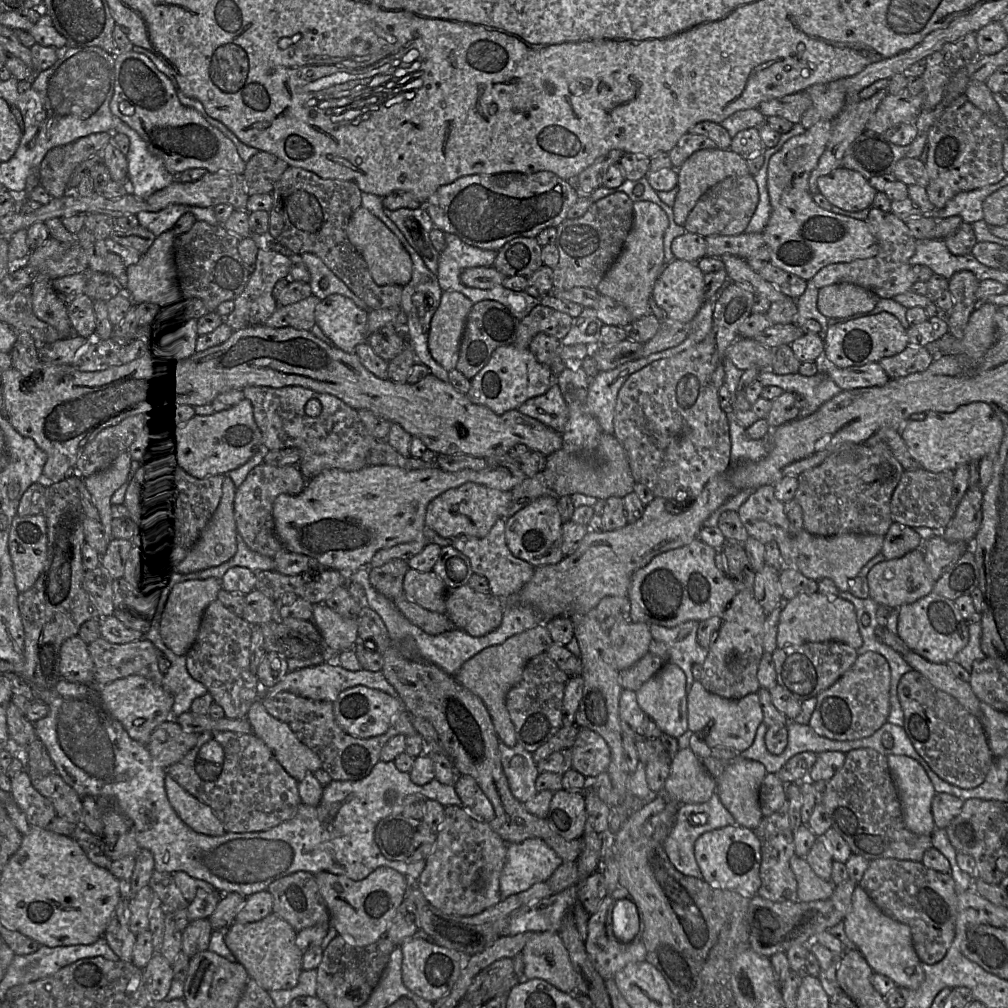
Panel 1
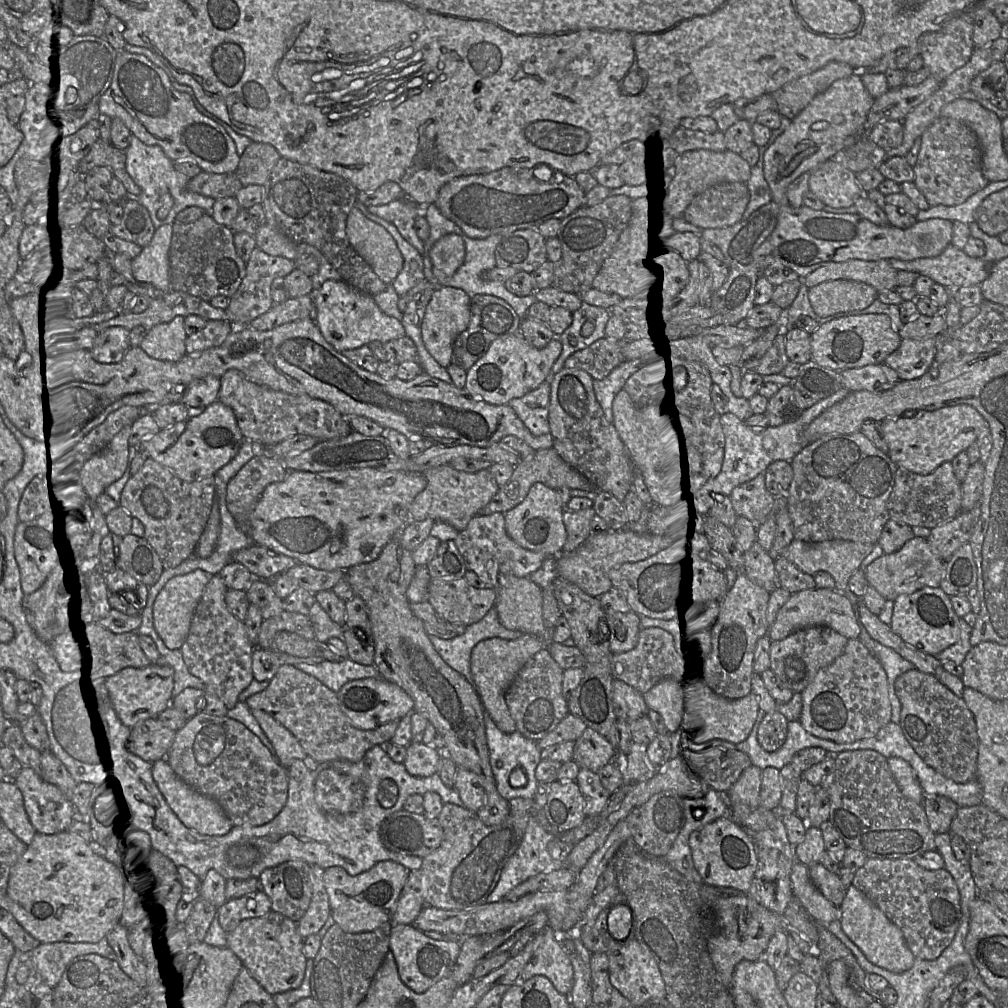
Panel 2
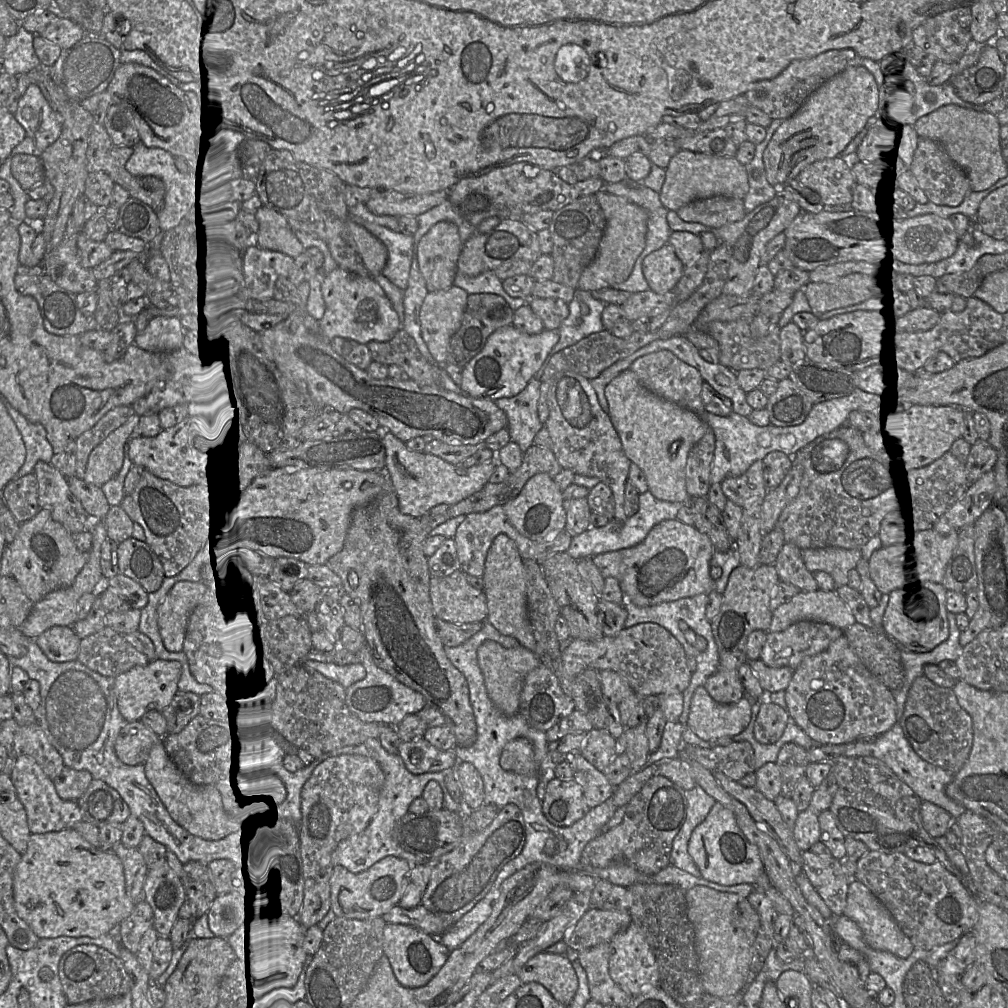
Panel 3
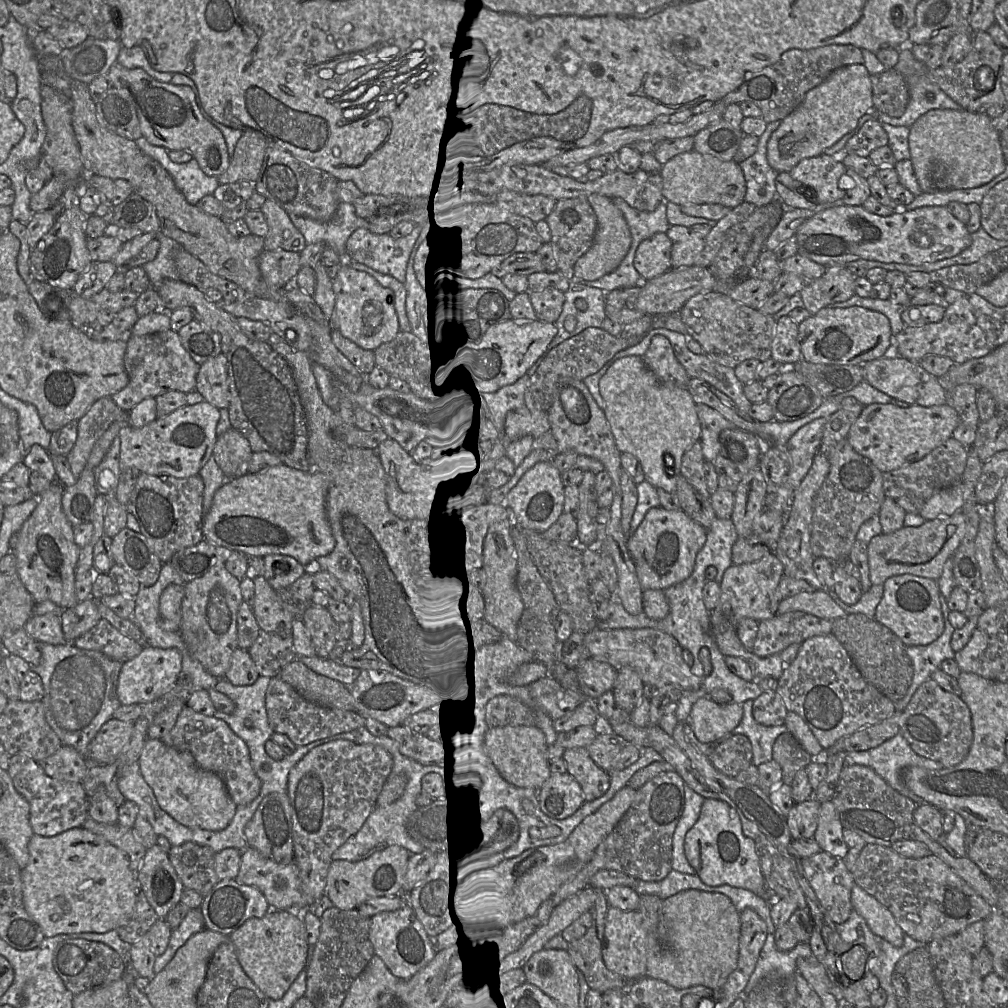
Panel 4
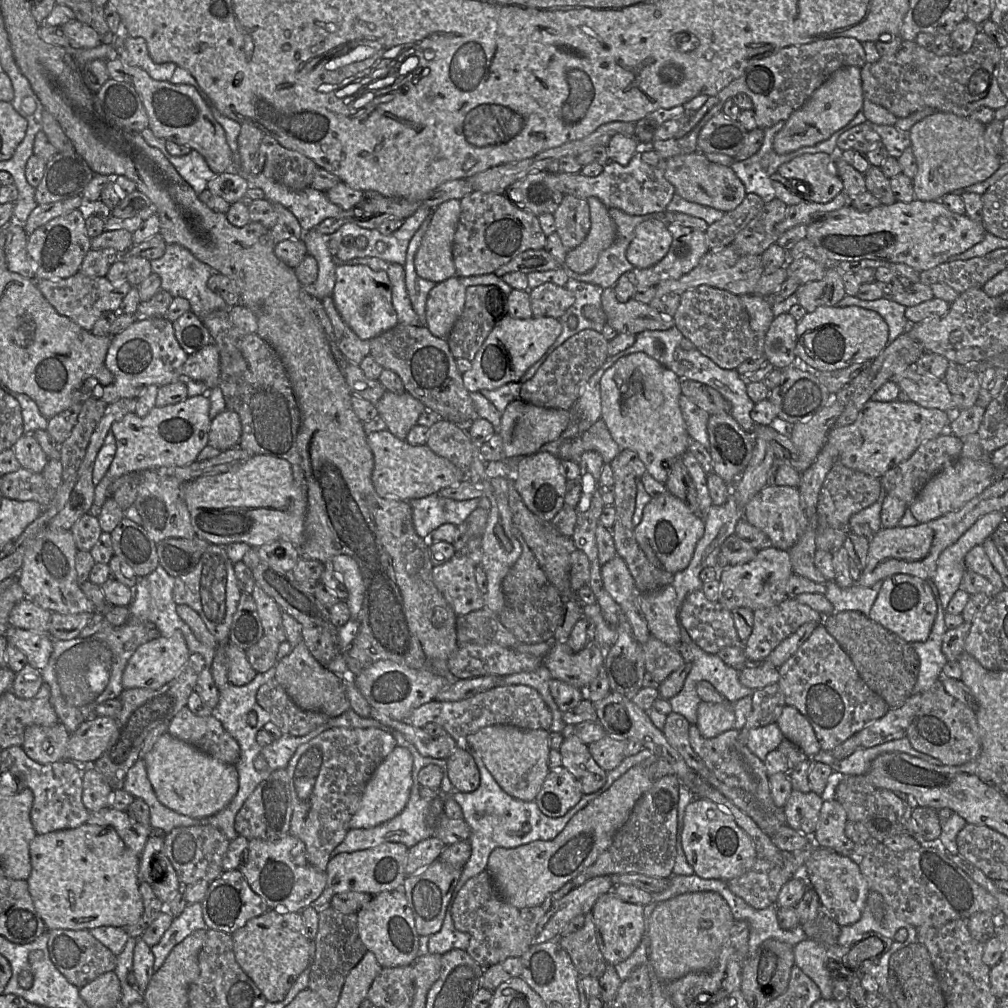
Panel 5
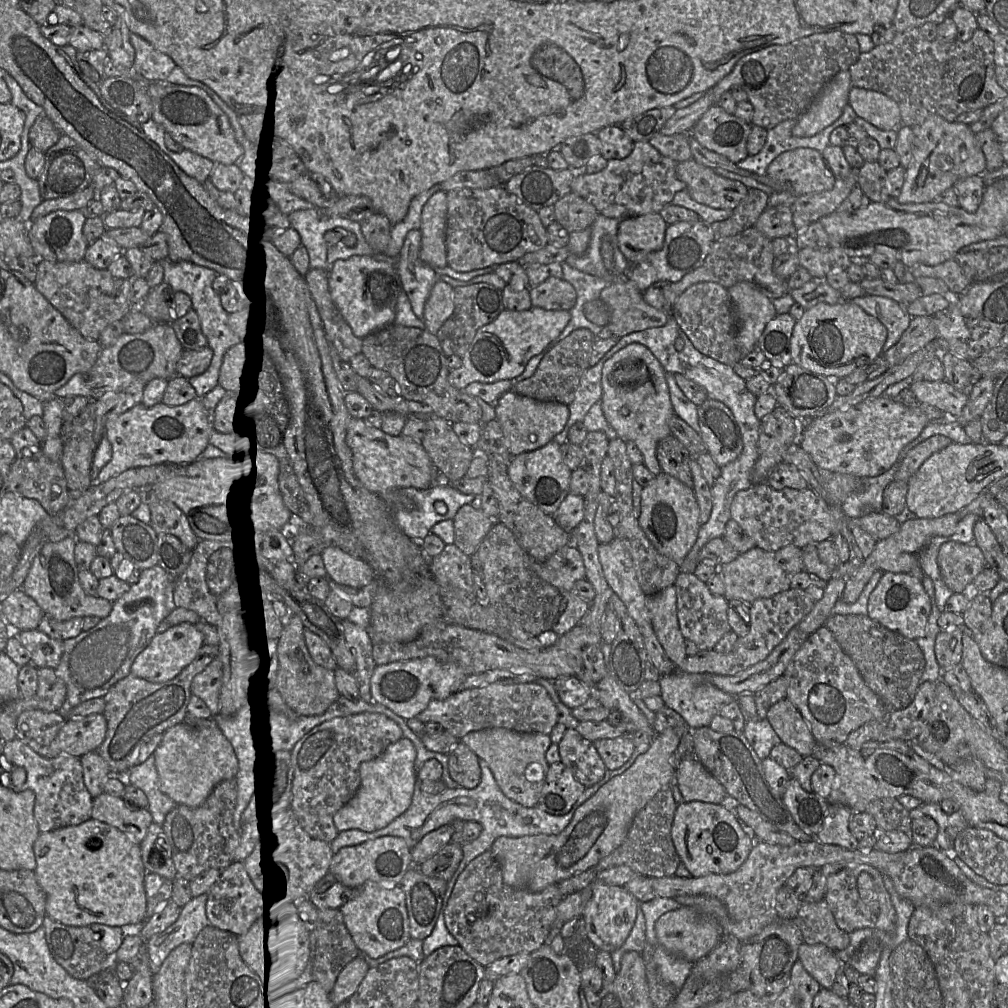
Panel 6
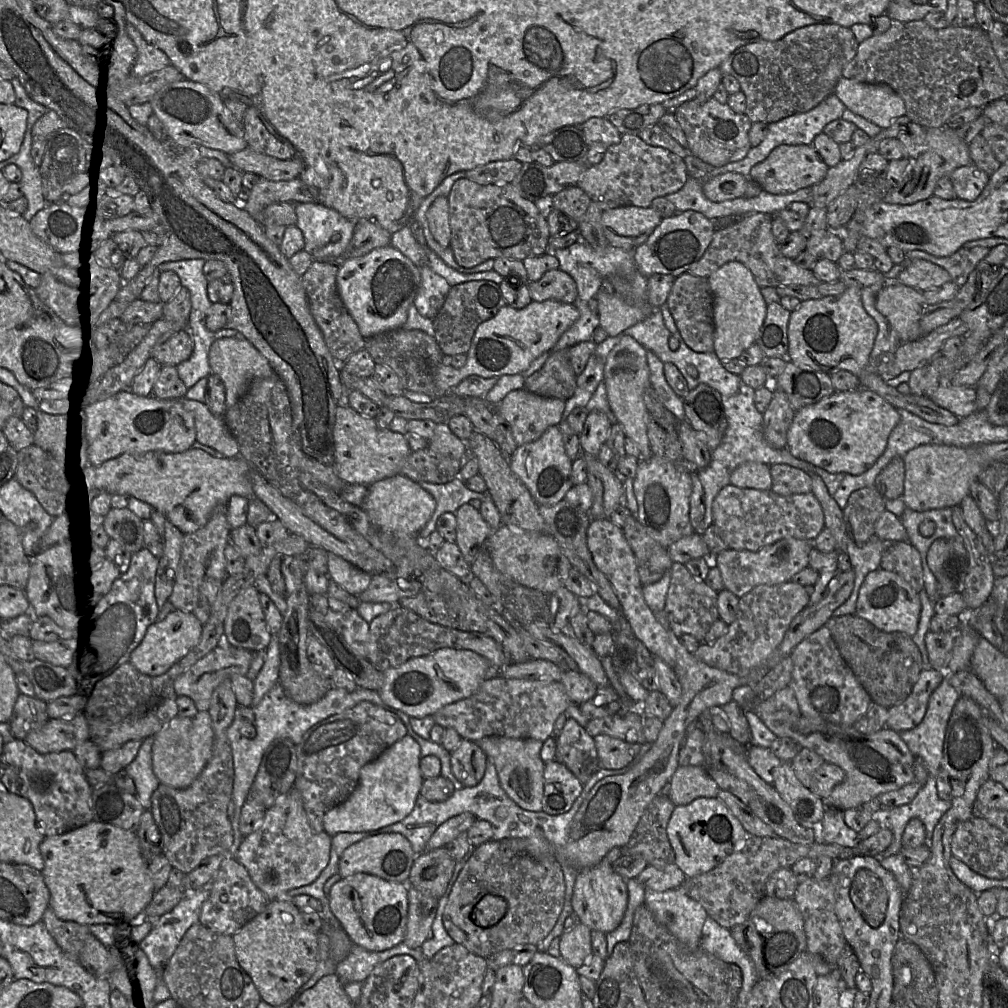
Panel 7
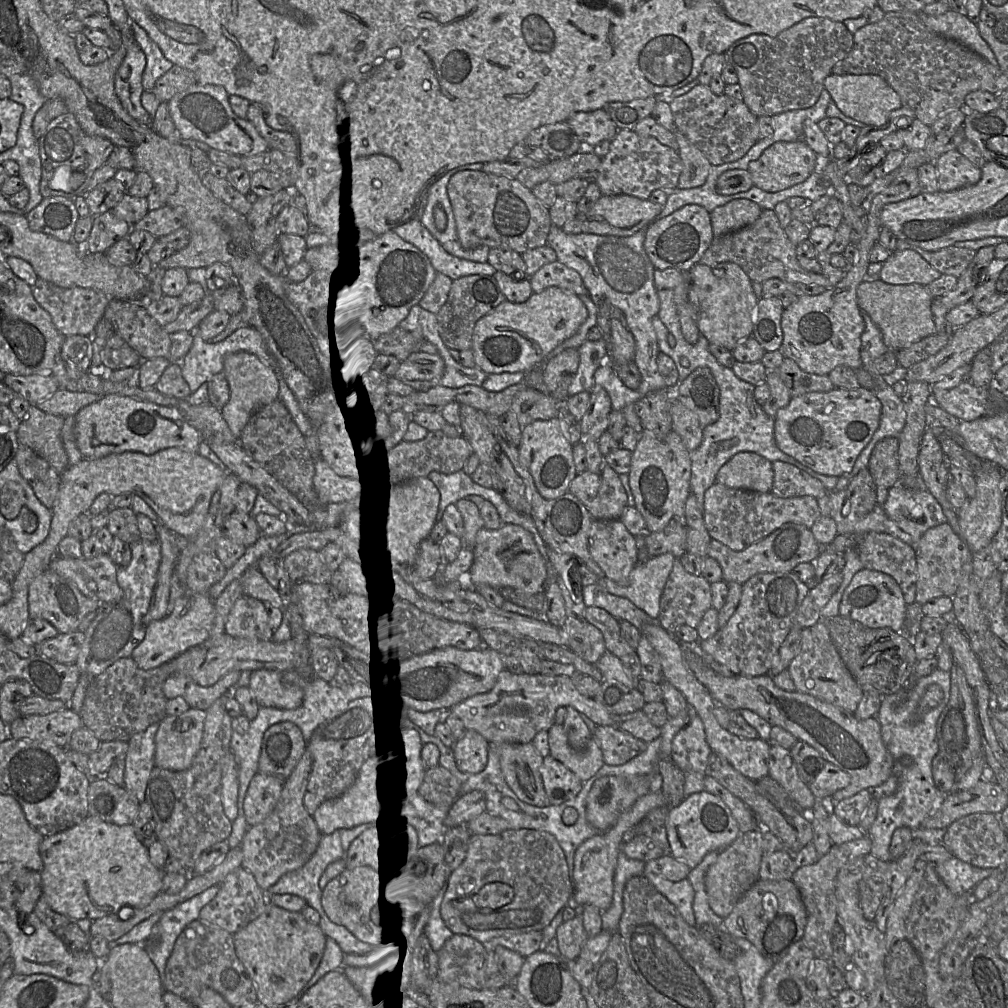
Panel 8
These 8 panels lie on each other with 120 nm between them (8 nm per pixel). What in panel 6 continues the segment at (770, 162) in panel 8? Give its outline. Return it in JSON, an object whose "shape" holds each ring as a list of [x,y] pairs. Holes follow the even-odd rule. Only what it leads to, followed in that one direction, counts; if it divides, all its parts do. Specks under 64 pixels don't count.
{"shape":[[[806,147],[781,153],[769,164],[765,176],[757,176],[751,173],[750,177],[770,186],[776,192],[788,191],[796,195],[797,198],[808,193],[831,190],[836,180],[822,153]]]}

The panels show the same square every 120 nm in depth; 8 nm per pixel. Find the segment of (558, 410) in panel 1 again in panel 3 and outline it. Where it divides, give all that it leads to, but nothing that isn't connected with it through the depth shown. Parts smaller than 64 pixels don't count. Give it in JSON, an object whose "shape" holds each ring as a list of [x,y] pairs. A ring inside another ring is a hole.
{"shape":[[[533,378],[516,396],[494,401],[507,416],[506,428],[511,441],[518,444],[523,453],[533,445],[536,434],[544,426],[538,416],[540,384],[540,380]]]}

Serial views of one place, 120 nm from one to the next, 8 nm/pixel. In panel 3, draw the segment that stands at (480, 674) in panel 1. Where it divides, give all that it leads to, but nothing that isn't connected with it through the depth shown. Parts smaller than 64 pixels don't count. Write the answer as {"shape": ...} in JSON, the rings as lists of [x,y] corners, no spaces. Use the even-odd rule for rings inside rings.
{"shape":[[[487,640],[479,646],[477,658],[491,701],[507,716],[518,713],[520,694],[525,678],[541,664],[537,655],[522,645],[515,648],[505,648],[495,641]]]}

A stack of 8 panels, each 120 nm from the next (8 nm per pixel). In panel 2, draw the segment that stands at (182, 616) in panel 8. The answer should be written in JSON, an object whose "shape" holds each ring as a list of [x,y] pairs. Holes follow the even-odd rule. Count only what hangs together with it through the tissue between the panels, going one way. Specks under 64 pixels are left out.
{"shape":[[[150,664],[145,668],[127,667],[113,675],[107,682],[111,701],[124,725],[132,729],[170,707],[174,688],[174,670],[169,666]]]}

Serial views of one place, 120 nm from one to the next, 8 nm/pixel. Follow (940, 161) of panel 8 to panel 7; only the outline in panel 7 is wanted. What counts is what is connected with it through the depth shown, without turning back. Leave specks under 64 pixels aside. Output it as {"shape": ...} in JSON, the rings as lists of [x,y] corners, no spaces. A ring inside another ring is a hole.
{"shape":[[[970,164],[956,168],[949,175],[949,179],[956,198],[974,201],[986,186],[989,175]]]}

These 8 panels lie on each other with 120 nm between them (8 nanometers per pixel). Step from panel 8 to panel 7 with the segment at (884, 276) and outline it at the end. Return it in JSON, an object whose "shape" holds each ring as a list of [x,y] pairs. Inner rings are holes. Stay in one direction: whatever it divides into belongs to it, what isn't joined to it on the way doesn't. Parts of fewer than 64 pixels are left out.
{"shape":[[[905,254],[904,268],[897,281],[918,291],[925,291],[942,286],[951,281],[951,278],[947,271],[931,262],[922,259],[908,260]]]}

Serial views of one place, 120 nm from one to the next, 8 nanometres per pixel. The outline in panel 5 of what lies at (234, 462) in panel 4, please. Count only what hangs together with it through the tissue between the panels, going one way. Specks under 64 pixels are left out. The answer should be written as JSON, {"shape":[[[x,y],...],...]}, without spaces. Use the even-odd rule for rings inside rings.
{"shape":[[[226,408],[211,420],[208,444],[220,452],[238,446],[242,426],[236,412]]]}

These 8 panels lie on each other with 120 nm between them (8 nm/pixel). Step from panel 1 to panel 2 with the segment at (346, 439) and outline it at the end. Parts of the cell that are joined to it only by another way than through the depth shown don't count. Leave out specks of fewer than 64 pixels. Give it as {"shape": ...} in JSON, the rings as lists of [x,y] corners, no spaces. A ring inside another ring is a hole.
{"shape":[[[230,369],[220,377],[218,401],[234,411],[244,438],[260,447],[276,445],[298,434],[315,437],[320,442],[342,438],[353,431],[349,419],[331,404],[307,395],[294,395],[261,386],[236,369]]]}

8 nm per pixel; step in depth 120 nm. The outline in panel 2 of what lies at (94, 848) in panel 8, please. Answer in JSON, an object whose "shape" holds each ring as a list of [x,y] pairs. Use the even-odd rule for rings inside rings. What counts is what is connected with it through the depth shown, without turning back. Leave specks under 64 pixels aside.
{"shape":[[[63,831],[35,833],[8,879],[9,910],[40,943],[96,943],[120,923],[126,894],[126,871],[96,854],[81,837]]]}

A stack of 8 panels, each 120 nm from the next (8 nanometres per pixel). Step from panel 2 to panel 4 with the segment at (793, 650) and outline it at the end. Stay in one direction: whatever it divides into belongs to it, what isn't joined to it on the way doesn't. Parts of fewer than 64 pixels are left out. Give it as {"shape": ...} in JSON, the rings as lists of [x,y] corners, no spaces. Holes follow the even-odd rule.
{"shape":[[[795,611],[760,621],[752,653],[759,657],[777,654],[788,646],[814,636],[831,634],[832,621]]]}

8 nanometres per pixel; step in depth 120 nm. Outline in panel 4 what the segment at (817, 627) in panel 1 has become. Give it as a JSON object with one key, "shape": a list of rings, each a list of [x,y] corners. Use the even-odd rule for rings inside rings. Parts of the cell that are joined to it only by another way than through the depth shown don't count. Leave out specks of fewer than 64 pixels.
{"shape":[[[818,589],[812,593],[802,592],[780,601],[776,615],[795,611],[805,612],[826,620],[835,620],[847,615],[826,589]]]}

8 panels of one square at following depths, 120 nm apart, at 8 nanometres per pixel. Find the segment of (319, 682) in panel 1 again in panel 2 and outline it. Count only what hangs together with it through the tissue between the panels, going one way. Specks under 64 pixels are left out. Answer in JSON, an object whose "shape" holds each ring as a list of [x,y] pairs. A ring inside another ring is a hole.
{"shape":[[[349,658],[339,662],[324,660],[317,664],[300,663],[294,666],[312,675],[337,694],[350,681],[380,677],[380,673],[374,665],[362,665]]]}

